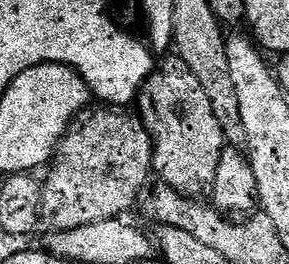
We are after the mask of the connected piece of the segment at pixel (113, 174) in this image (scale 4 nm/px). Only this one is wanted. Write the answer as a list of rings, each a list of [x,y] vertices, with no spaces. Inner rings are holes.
[[[85,108],[73,118],[60,139],[50,165],[48,179],[38,190],[38,214],[48,218],[53,231],[81,228],[82,225],[98,221],[119,219],[145,193],[144,185],[150,178],[152,164],[152,137],[135,113],[124,114],[120,108]]]

